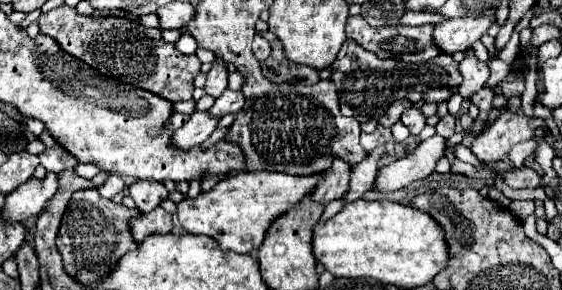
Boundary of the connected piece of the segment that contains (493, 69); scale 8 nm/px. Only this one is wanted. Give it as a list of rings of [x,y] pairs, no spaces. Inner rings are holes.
[[[498,58],[489,59],[486,63],[490,69],[490,76],[484,87],[490,88],[491,86],[491,89],[494,89],[506,78],[511,68],[509,64]]]

